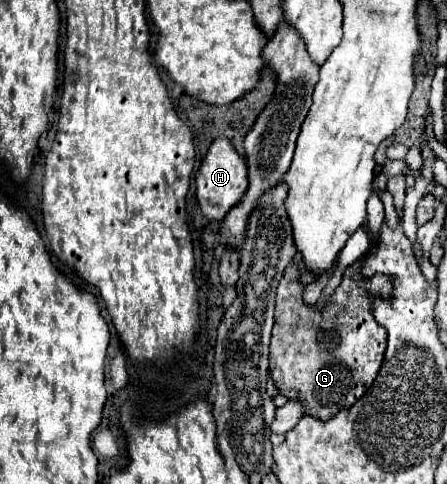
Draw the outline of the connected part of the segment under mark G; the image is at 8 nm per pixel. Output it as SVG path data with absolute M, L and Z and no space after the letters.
M357 261L357 263L353 263L351 267L345 269L343 281L341 281L337 293L331 297L331 303L329 303L323 311L317 311L315 307L309 307L309 305L303 303L303 297L301 297L303 287L299 285L297 267L295 267L295 265L289 265L287 271L285 271L285 275L283 275L283 279L281 279L281 283L279 283L279 287L277 287L275 327L273 327L273 335L271 335L271 363L269 363L269 369L271 369L271 377L273 377L275 385L277 385L279 393L285 395L287 399L301 399L301 401L303 401L303 409L305 409L305 413L309 413L309 415L313 415L313 417L317 417L317 419L321 419L321 421L327 421L331 415L335 415L335 413L341 411L341 409L349 409L349 407L351 407L351 405L353 405L353 403L355 403L355 401L357 401L357 399L371 387L371 383L375 381L377 371L379 371L379 367L381 367L381 363L383 363L383 355L385 355L385 347L387 347L387 331L375 321L375 317L373 317L373 313L371 313L371 309L369 309L369 303L371 303L373 295L387 295L389 289L391 289L391 281L389 281L387 277L377 275L375 279L365 279L365 277L361 275L361 271L359 271L359 261Z

